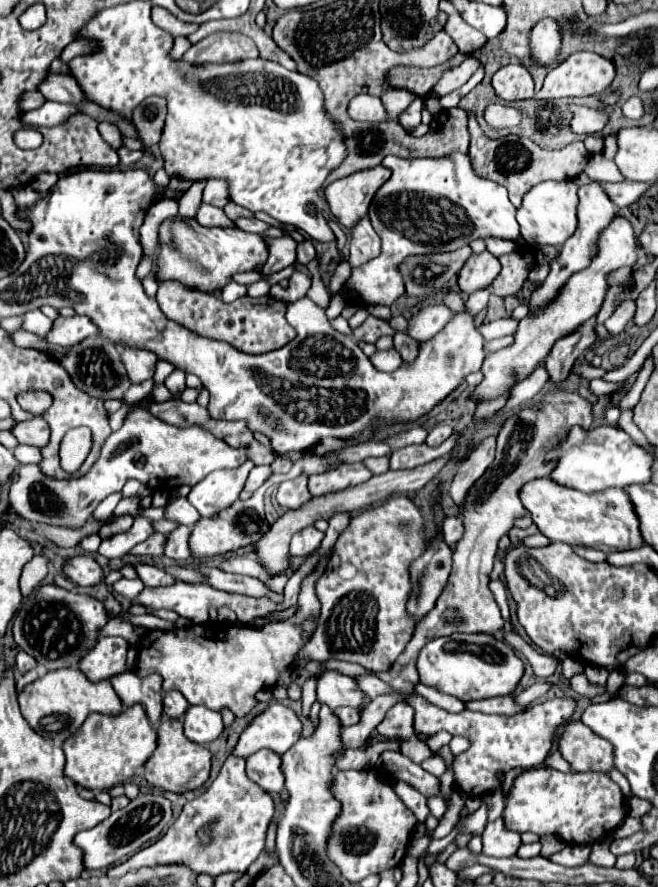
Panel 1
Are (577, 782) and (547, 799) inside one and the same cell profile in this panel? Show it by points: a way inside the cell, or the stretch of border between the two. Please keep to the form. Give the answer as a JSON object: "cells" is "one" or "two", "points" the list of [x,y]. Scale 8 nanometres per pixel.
{"cells":"one","points":[[564,800]]}

